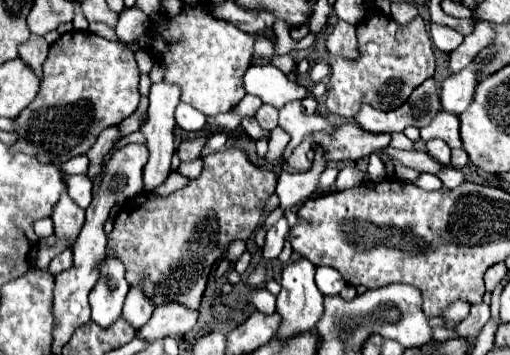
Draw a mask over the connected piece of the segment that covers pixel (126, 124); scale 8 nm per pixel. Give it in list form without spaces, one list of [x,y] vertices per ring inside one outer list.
[[[142,96],[140,98],[140,102],[135,113],[120,123],[119,129],[121,132],[121,136],[126,136],[132,132],[139,131],[142,123],[142,118],[145,116],[147,112],[148,105],[148,97]]]

